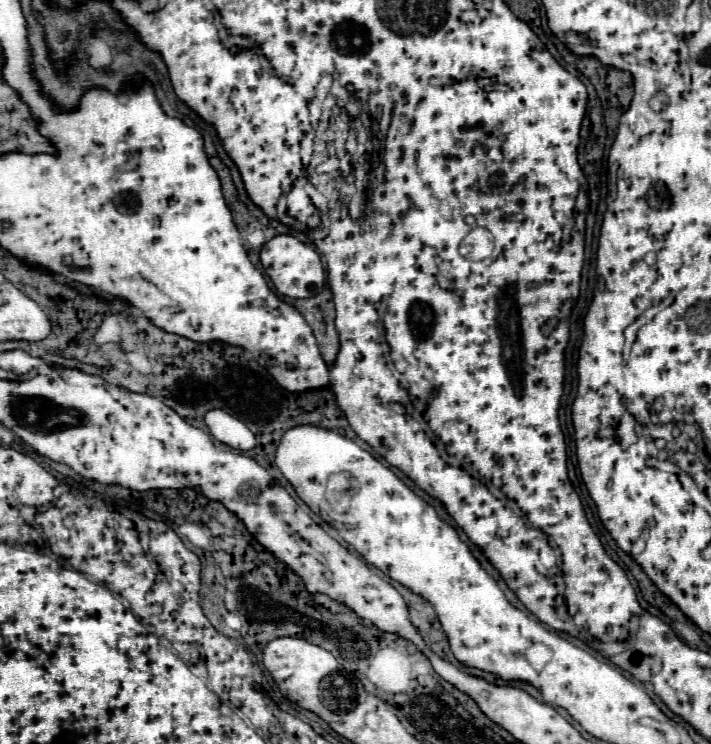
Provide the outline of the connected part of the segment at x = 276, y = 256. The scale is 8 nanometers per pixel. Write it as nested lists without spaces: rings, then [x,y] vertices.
[[[274,236],[260,250],[260,262],[274,282],[274,288],[290,298],[310,298],[316,296],[324,286],[324,268],[320,256],[314,248],[302,244],[294,236]]]

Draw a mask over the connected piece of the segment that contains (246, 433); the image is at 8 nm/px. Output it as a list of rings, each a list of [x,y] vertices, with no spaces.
[[[210,410],[206,414],[206,426],[216,440],[228,444],[234,450],[247,452],[256,446],[256,437],[244,420],[230,416],[222,410]]]

